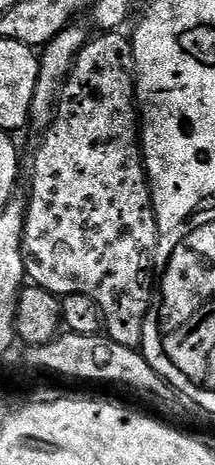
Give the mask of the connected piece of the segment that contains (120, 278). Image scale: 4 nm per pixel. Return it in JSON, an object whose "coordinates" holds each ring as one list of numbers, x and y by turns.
{"coordinates":[[102,33,99,39,91,38,80,49,74,59,70,76,58,92,54,108,54,119,45,128,42,144,34,155,34,172,30,175,30,199,26,203,26,224,22,234,22,256,26,266,26,279,33,286,43,287,51,295,83,295,92,297,100,305,106,322,105,334,121,347,141,348,146,318,150,316,152,304,156,299,156,256,158,254,158,218,154,216,154,203,150,199,150,181,146,177,146,164,142,161,140,143,140,112,136,102,136,79,134,76,134,44,122,33]]}

